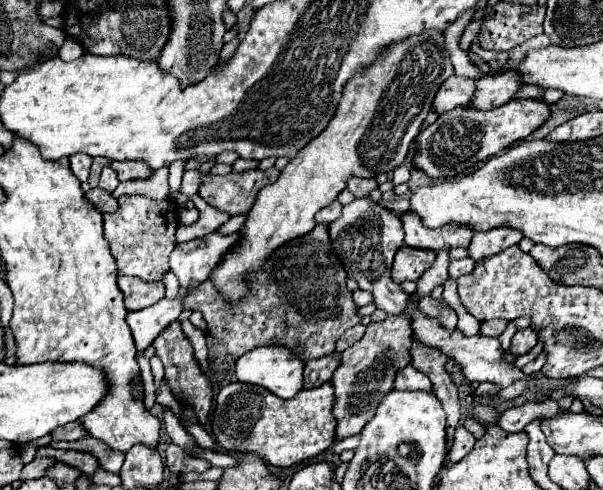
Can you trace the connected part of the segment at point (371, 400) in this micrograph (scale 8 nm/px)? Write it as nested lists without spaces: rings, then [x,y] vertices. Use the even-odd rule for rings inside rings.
[[[443,249],[437,253],[433,265],[417,279],[417,291],[411,295],[407,309],[401,315],[387,315],[385,321],[381,323],[369,323],[365,335],[353,343],[349,349],[341,353],[341,365],[335,369],[331,377],[331,385],[335,387],[335,405],[333,405],[333,415],[337,419],[337,429],[335,429],[335,443],[343,441],[345,437],[359,435],[363,427],[373,419],[377,405],[381,403],[383,395],[387,395],[393,389],[397,373],[411,363],[411,313],[419,307],[419,301],[427,295],[437,285],[443,285],[449,277],[447,267],[449,267],[449,249]]]

